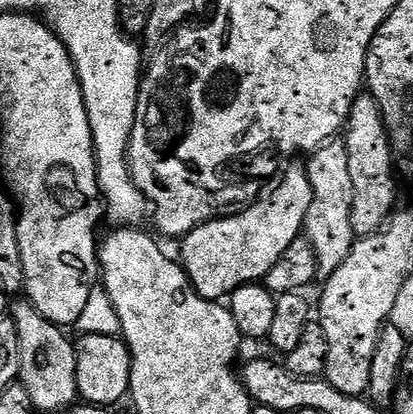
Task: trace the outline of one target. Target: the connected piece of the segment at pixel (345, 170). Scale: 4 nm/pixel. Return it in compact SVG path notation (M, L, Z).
M334 139L320 145L308 158L307 172L313 198L311 207L305 216L304 236L308 237L311 247L315 247L318 278L330 277L347 255L351 255L351 247L355 234L351 227L351 207L355 195L355 183L351 179L351 166L347 163L347 147L344 140Z

